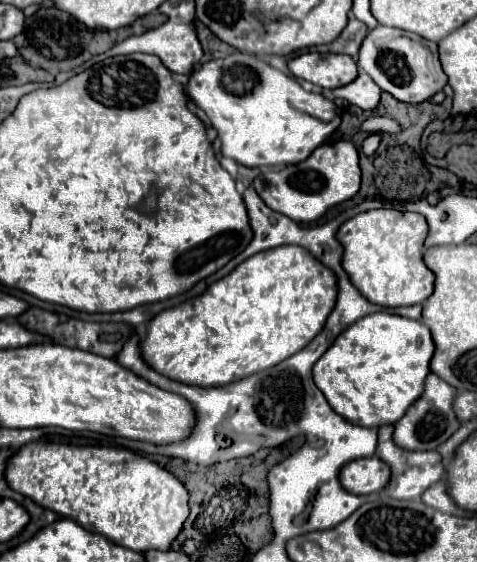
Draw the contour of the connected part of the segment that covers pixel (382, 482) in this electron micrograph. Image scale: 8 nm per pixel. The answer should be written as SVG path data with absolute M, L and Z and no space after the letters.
M377 456L353 460L341 470L341 484L353 494L379 492L389 484L389 478L389 466L385 466L385 462Z

